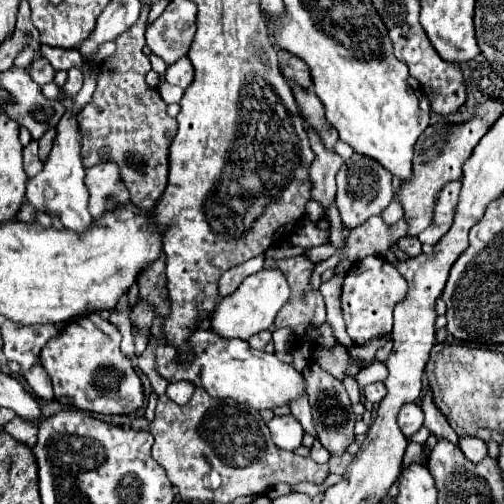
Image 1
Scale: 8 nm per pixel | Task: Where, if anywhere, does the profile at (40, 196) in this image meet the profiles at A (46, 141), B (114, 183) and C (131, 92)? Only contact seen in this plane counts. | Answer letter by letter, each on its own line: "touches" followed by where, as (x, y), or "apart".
A: touches (52, 145)
B: touches (88, 194)
C: touches (80, 141)

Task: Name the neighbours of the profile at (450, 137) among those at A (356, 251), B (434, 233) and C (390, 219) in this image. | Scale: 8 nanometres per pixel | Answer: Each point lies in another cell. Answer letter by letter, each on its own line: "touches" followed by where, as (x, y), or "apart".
A: touches (407, 225)
B: touches (434, 204)
C: touches (401, 206)

